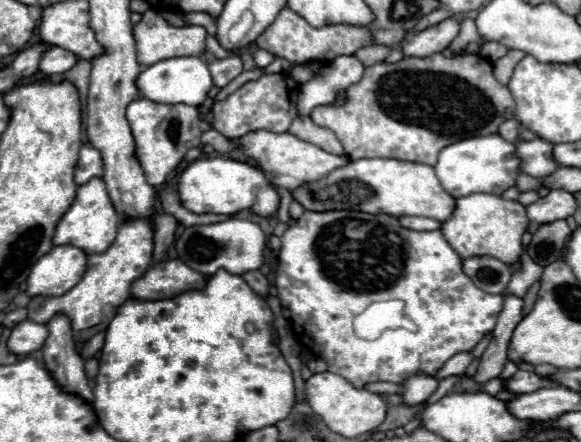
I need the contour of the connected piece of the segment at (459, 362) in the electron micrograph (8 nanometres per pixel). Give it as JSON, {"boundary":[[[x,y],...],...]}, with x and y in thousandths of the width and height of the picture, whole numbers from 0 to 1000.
{"boundary":[[[790,796],[790,801],[776,805],[766,819],[766,828],[749,846],[749,855],[752,860],[762,860],[769,851],[797,851],[800,837],[804,837],[804,828],[811,824],[811,814],[814,814],[814,801],[811,796]]]}

